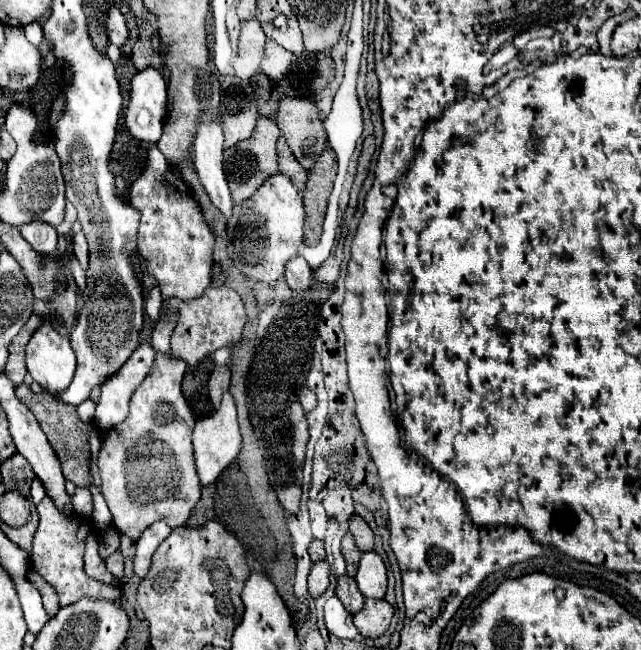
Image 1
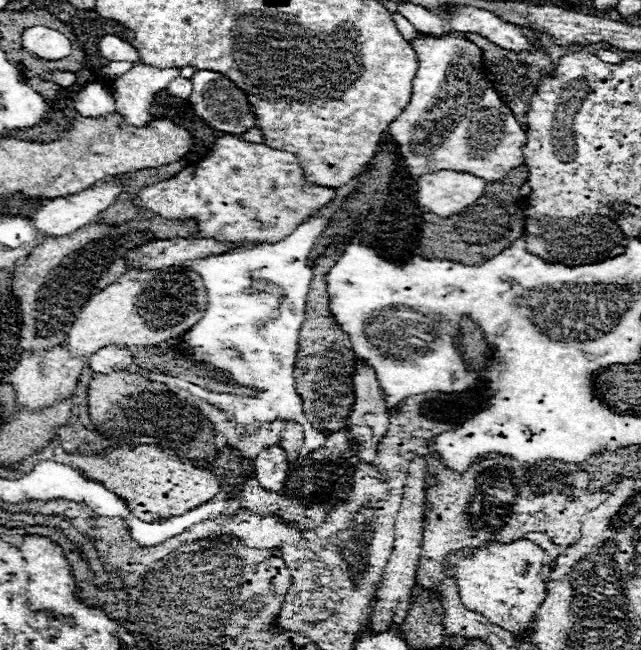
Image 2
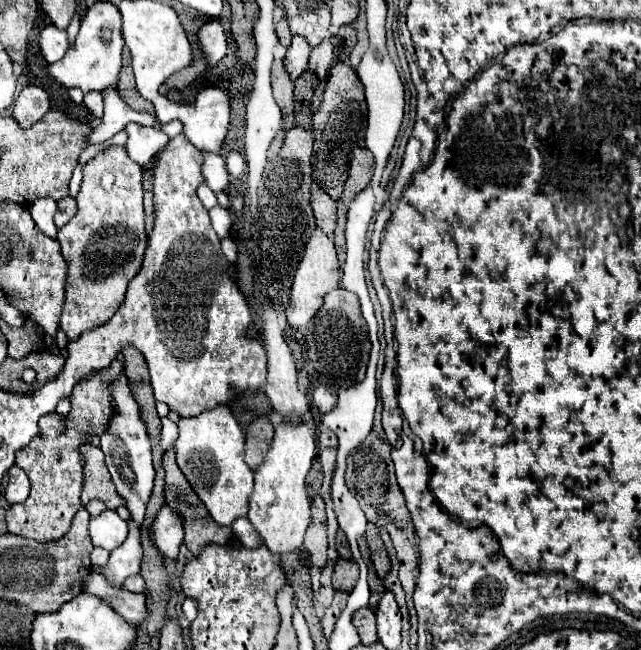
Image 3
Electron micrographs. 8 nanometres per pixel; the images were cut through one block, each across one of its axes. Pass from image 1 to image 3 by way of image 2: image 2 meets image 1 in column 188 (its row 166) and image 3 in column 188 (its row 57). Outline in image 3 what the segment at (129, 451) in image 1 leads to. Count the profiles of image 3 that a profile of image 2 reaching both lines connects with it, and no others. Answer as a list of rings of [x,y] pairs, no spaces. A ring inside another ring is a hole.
[[[216,406],[192,418],[180,418],[180,436],[176,440],[176,462],[190,482],[192,490],[206,504],[212,518],[230,526],[236,518],[248,516],[248,500],[254,492],[254,472],[244,462],[246,436],[228,406]]]

